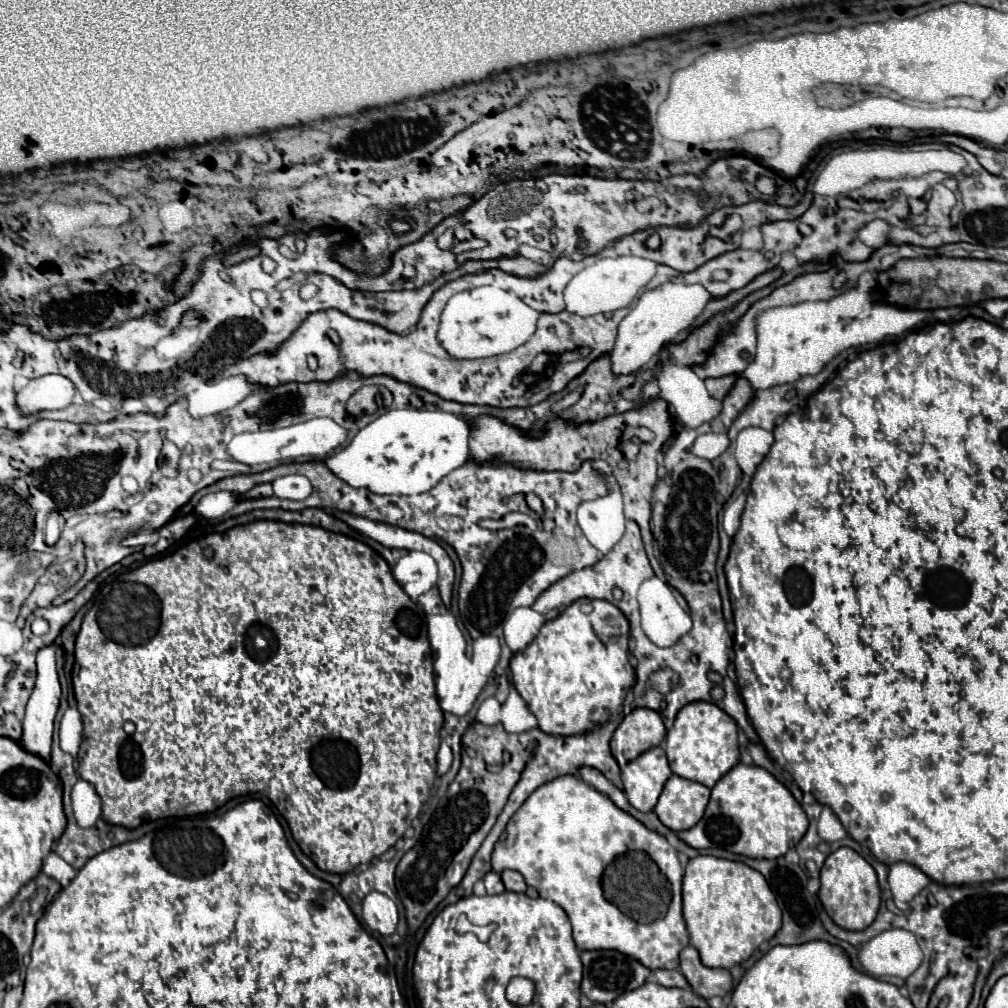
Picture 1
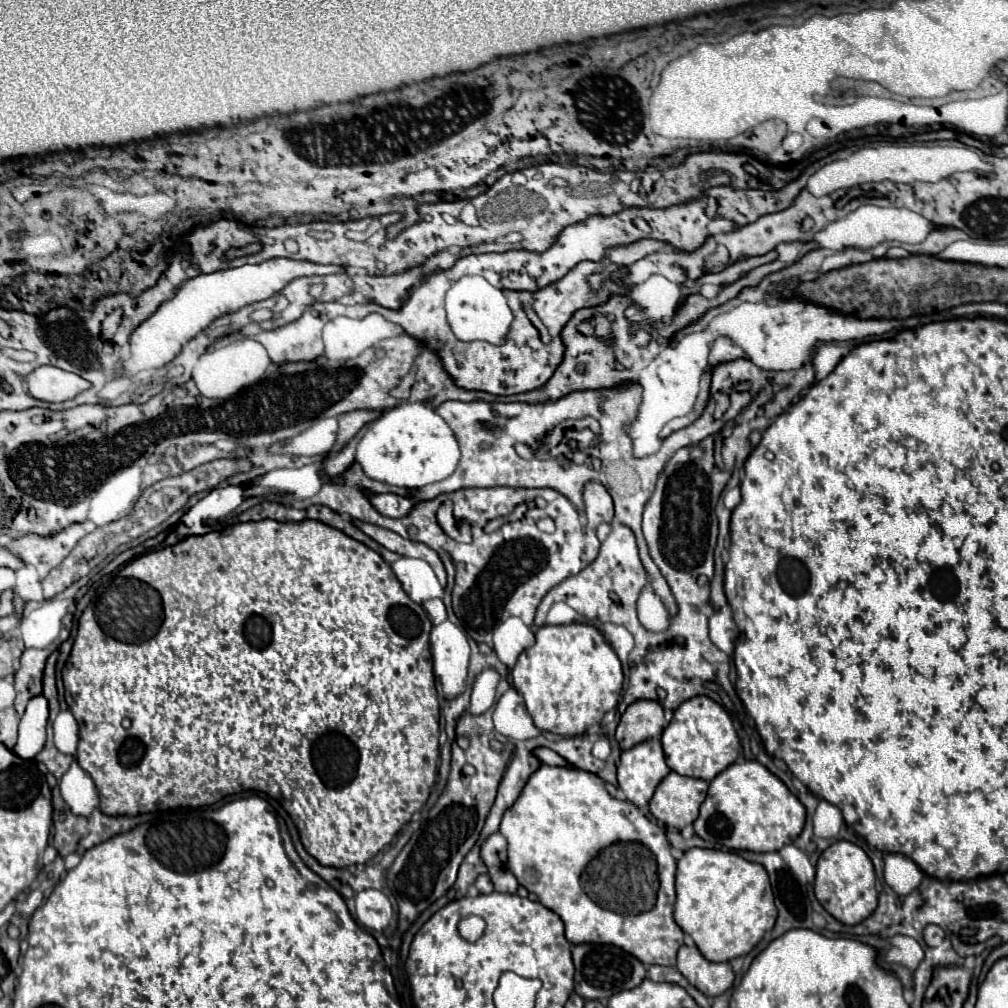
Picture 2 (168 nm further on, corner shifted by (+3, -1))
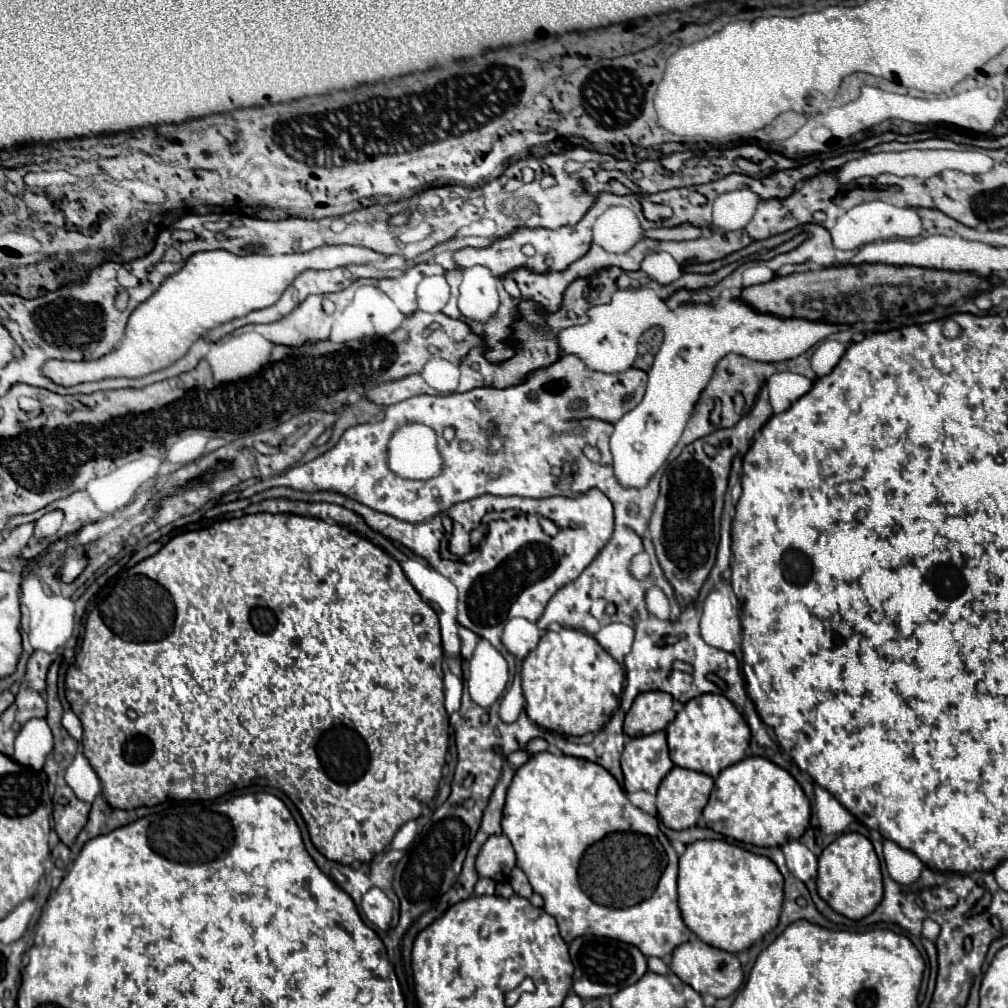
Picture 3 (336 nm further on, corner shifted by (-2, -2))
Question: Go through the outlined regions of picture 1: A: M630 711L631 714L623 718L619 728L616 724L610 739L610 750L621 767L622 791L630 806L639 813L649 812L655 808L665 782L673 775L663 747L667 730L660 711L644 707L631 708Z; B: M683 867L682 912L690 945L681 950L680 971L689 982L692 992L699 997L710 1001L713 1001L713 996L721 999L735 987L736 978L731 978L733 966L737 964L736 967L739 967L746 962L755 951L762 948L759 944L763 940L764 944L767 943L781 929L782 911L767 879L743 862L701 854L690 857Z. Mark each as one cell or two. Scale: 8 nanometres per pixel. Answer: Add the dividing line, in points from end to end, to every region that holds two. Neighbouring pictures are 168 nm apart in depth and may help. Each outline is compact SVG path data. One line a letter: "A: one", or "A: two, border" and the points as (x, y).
A: two, border (662, 744), (660, 743), (642, 751), (621, 768)
B: two, border (690, 945), (698, 952), (700, 959), (706, 965), (725, 967), (731, 970)

